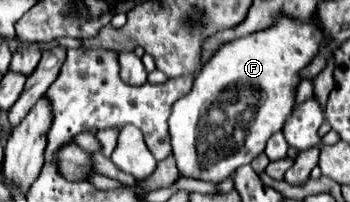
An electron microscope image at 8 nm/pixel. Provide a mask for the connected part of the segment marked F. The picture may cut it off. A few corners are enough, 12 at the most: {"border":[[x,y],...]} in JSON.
{"border":[[317,26],[223,44],[167,124],[179,176],[221,184],[289,118]]}

